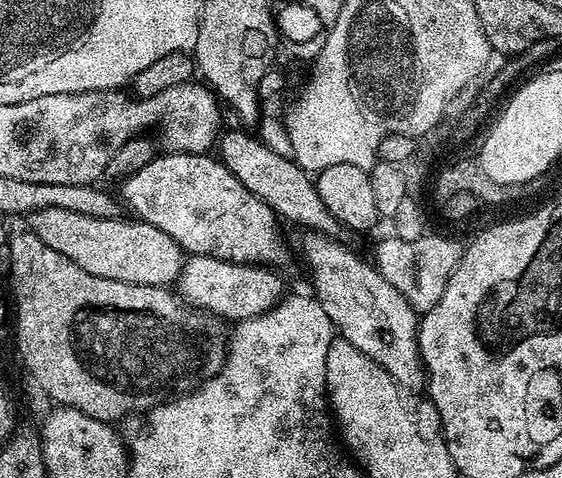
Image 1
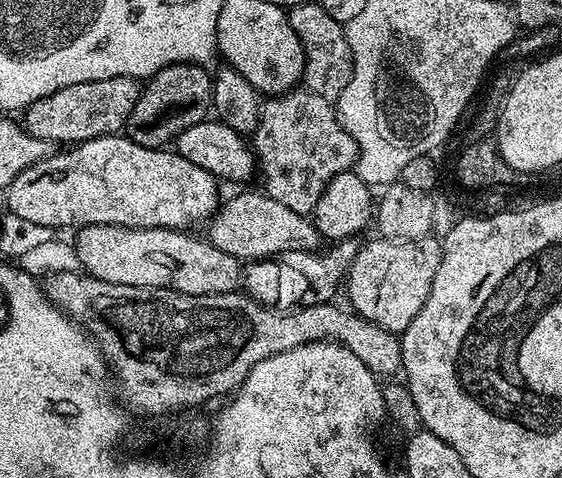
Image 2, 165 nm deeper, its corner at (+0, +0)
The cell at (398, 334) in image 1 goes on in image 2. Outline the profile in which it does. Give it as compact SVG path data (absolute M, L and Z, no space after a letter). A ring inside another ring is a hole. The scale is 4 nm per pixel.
M248 190L237 191L240 193L229 200L227 197L207 221L206 238L218 246L218 250L226 250L226 254L236 256L241 262L251 262L277 256L280 252L311 252L321 247L322 237L305 213L290 210L290 206L282 206L282 202L274 202L274 198L265 196L263 191L244 191Z

